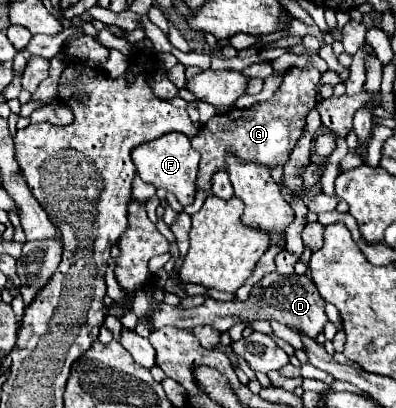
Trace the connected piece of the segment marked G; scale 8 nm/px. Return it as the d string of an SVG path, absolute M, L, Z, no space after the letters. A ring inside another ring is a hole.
M293 67L283 75L281 87L269 101L255 103L249 109L231 109L227 113L219 113L211 117L201 127L201 133L191 139L193 149L201 153L197 189L211 195L211 179L215 171L227 169L225 159L229 153L241 159L241 163L261 163L269 169L275 169L277 165L285 165L303 133L307 113L317 103L315 87L319 79L321 73L315 67L305 67L305 69Z

